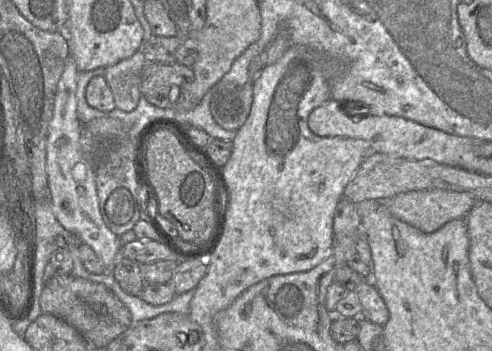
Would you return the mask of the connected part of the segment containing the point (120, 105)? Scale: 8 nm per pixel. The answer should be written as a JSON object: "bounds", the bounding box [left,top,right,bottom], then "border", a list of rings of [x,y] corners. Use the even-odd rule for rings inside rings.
{"bounds":[104,50,145,112],"border":[[[138,50],[131,57],[105,68],[104,78],[112,91],[115,108],[125,112],[136,108],[141,96],[141,71],[145,61],[145,54]]]}

